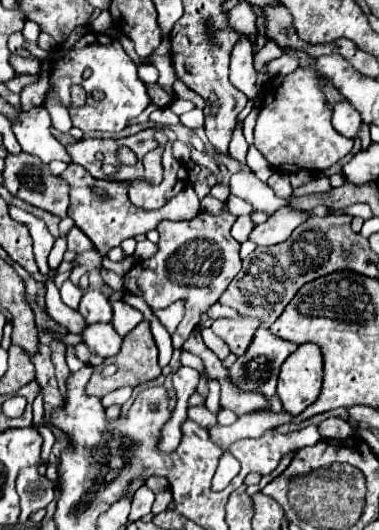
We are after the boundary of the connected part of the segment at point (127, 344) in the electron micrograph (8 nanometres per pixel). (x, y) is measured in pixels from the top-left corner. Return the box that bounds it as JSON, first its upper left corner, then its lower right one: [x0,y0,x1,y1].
[87,319,161,397]

